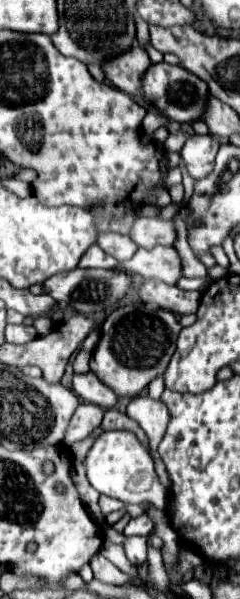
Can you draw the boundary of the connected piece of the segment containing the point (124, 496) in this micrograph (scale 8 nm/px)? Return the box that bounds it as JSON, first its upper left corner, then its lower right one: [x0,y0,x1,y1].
[85,431,167,509]

